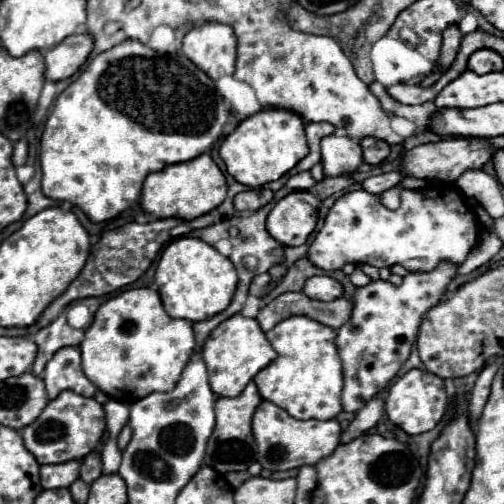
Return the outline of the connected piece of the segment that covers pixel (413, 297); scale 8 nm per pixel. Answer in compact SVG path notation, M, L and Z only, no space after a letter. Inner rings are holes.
M442 262L442 266L432 272L410 272L404 276L400 286L374 280L368 286L352 292L350 320L336 330L334 340L344 368L342 408L346 412L358 412L398 374L412 352L424 312L440 302L446 286L454 280L456 270L458 266L454 266L454 262Z

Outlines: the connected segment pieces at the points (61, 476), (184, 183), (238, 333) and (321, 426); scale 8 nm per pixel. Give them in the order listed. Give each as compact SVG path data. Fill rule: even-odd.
M70 460L62 464L50 464L40 466L40 480L44 490L56 490L56 488L68 488L78 478L80 462Z
M200 154L188 162L170 164L158 172L148 174L142 186L140 204L144 212L150 212L158 218L178 216L184 220L192 220L218 208L226 198L226 190L228 190L228 184L222 170L216 166L210 154Z
M234 314L228 320L220 322L204 342L202 358L208 368L210 388L218 396L238 396L246 382L250 382L264 366L268 366L276 358L276 350L266 340L262 328L254 318L246 318L242 314Z
M262 400L252 418L252 434L258 446L258 464L270 472L292 470L304 464L318 464L330 456L340 442L340 426L336 420L298 420L292 418L284 408Z

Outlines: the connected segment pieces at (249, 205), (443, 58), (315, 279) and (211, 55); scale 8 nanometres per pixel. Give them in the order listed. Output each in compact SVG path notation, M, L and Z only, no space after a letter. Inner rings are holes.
M254 188L254 190L246 190L234 196L236 212L256 212L268 202L272 202L272 190L268 188Z
M454 24L448 26L442 34L442 50L440 50L440 58L436 62L436 68L422 80L422 86L432 86L450 68L450 64L454 62L454 58L458 54L460 42L462 42L462 32L458 30L458 26L454 26Z
M312 276L306 280L302 292L308 298L330 302L330 300L336 300L342 296L342 284L332 280L330 276Z
M202 22L190 28L182 52L212 80L236 70L236 34L222 22Z

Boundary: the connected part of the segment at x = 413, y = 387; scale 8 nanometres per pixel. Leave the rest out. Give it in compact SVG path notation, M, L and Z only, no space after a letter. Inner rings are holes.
M410 370L402 378L398 378L390 386L386 406L384 406L388 420L400 426L406 434L422 434L432 430L442 420L446 408L448 408L448 394L444 390L442 378L426 370Z

